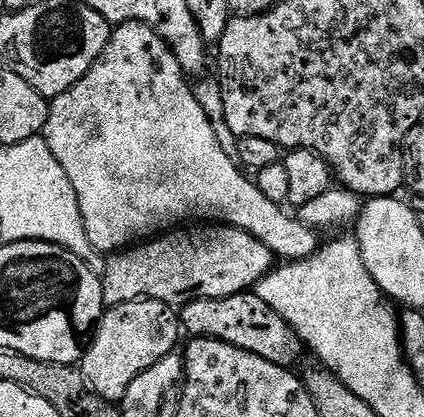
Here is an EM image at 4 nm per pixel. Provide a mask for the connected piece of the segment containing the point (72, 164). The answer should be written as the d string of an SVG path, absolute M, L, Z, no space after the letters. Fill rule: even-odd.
M131 21L130 23L116 24L112 28L109 43L103 49L101 56L95 61L95 65L91 65L91 69L87 69L85 76L75 85L71 85L71 89L67 89L67 93L57 95L50 102L49 116L47 117L43 138L45 144L51 149L51 153L55 153L55 161L59 161L59 165L63 165L63 173L67 173L67 177L75 189L91 245L95 245L95 249L102 253L116 253L130 245L136 245L144 240L154 238L176 228L178 225L188 224L190 221L216 221L218 224L238 227L247 233L251 233L256 239L263 241L273 251L274 256L280 257L282 260L296 261L312 255L319 246L318 232L309 224L301 222L300 218L288 219L281 212L284 211L282 204L272 203L267 201L267 197L263 197L263 193L257 187L256 182L238 166L230 152L230 156L225 152L225 147L221 144L221 139L217 136L217 131L213 128L208 113L201 108L200 101L193 96L193 91L189 88L188 82L190 83L190 80L187 78L184 69L179 65L175 53L165 44L163 37L159 35L156 29L139 21Z

